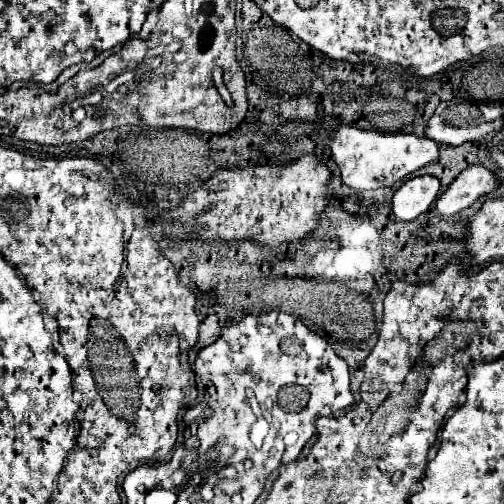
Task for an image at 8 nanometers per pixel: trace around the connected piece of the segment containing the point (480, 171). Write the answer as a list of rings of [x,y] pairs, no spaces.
[[[468,166],[436,200],[436,212],[440,216],[452,216],[474,204],[480,196],[490,194],[496,186],[498,180],[490,170],[486,170],[484,166]]]

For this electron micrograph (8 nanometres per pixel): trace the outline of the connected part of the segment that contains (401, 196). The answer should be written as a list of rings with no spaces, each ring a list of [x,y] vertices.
[[[412,176],[392,196],[392,212],[400,220],[414,220],[438,196],[440,182],[434,176]]]

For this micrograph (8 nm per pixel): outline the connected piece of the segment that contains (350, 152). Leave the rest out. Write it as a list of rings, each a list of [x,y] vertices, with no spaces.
[[[348,124],[330,128],[330,134],[332,158],[340,168],[342,184],[352,190],[374,190],[390,186],[438,158],[438,144],[416,134],[382,134],[376,130],[360,130]]]

